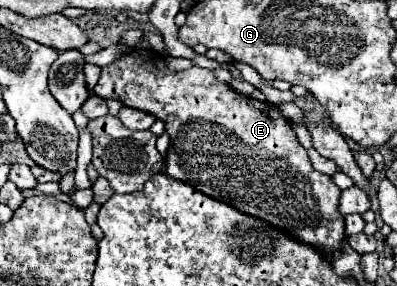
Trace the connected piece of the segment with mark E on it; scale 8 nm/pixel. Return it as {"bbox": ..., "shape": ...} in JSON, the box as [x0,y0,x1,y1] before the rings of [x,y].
{"bbox":[93,49,345,257],"shape":[[[133,49],[125,57],[101,67],[99,81],[93,89],[103,99],[117,99],[131,109],[139,109],[155,115],[165,123],[165,131],[171,139],[165,173],[181,183],[187,183],[207,197],[223,201],[237,211],[257,217],[267,225],[285,231],[299,243],[311,245],[325,257],[333,257],[345,245],[345,221],[337,211],[341,189],[329,175],[317,173],[309,163],[307,151],[299,145],[289,121],[271,103],[259,103],[233,91],[221,83],[211,71],[201,67],[189,67],[185,71],[171,71],[161,53],[153,49]]]}

